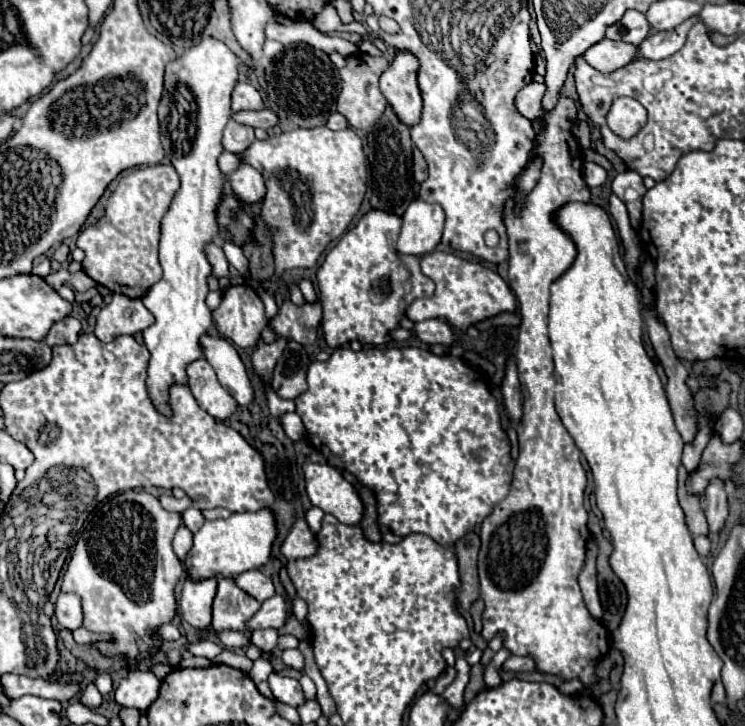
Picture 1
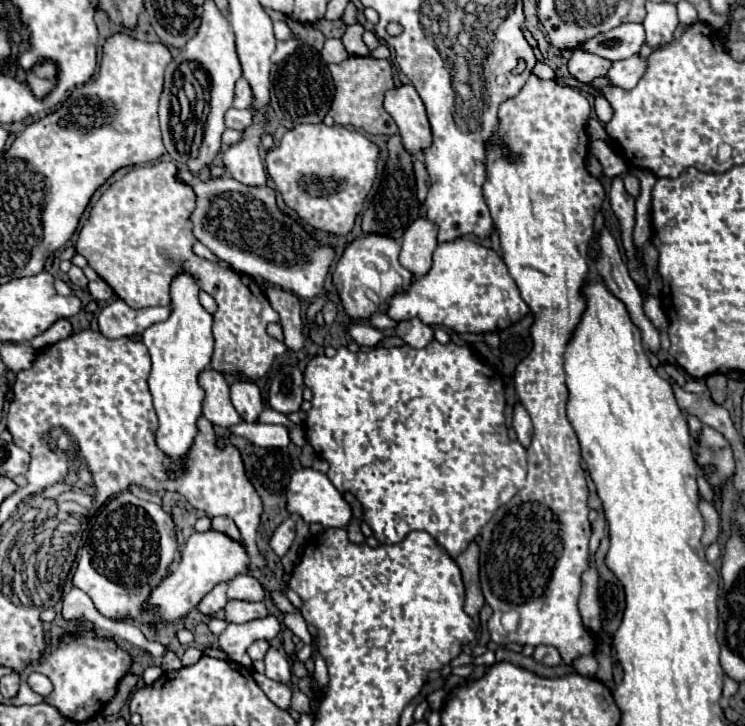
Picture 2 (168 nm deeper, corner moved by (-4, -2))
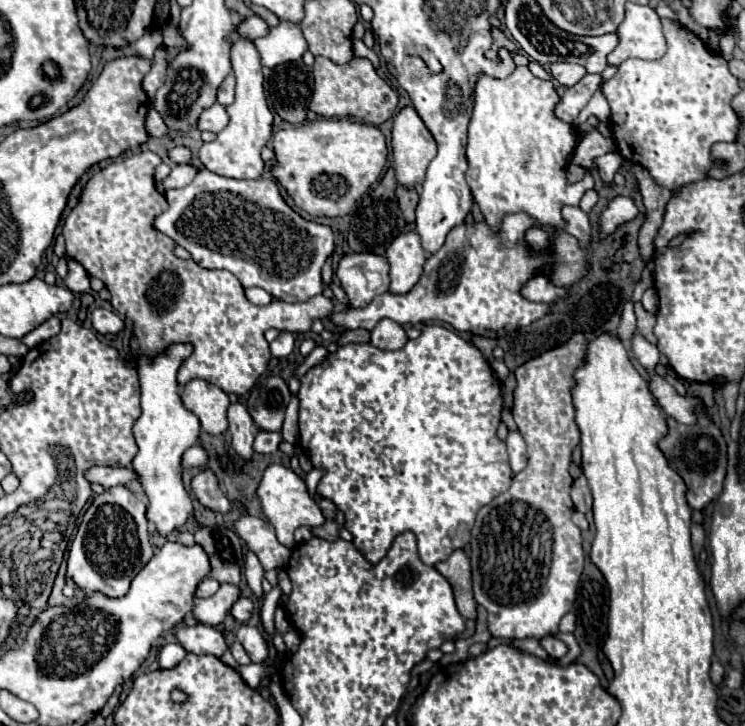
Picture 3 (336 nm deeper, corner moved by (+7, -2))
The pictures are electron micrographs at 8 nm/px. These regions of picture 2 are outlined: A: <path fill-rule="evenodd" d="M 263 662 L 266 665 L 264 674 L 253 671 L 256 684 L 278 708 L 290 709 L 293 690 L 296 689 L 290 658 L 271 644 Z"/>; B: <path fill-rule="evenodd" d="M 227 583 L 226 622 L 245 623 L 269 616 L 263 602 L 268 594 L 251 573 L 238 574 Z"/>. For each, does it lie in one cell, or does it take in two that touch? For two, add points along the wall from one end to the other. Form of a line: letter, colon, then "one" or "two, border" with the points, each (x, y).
A: two, border (264, 673), (276, 681), (293, 684)
B: two, border (228, 601), (230, 599), (262, 601)

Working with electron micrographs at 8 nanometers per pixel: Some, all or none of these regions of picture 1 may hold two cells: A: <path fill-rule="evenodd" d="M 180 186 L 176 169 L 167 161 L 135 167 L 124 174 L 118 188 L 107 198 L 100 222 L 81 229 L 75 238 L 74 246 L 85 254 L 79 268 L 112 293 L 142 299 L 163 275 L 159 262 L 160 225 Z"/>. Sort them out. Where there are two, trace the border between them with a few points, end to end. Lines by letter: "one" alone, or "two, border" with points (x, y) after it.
A: one

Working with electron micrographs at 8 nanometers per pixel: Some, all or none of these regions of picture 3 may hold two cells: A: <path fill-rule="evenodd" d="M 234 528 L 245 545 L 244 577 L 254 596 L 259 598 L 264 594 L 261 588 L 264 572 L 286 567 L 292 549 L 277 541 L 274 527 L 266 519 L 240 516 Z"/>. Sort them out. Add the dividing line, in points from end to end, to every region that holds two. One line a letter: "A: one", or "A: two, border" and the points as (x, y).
A: two, border (245, 547), (247, 546), (258, 558), (264, 571)

